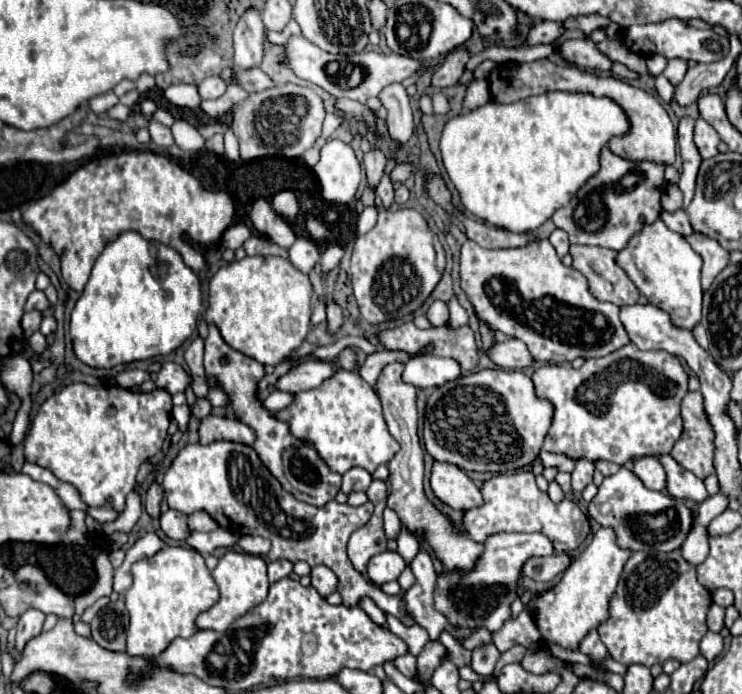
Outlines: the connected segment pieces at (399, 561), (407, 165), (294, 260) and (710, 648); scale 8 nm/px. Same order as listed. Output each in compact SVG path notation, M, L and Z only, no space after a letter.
M382 551L378 555L374 555L368 563L368 577L372 583L382 585L388 581L398 579L398 575L406 569L406 561L398 555L398 551Z
M404 161L404 163L400 163L400 165L392 171L392 183L394 183L394 185L404 183L404 181L410 177L412 169L414 169L414 163L412 163L412 161Z
M298 237L290 247L290 263L302 273L310 273L310 269L314 269L314 265L318 263L316 243L306 237Z
M708 631L700 643L700 655L704 655L706 659L716 659L720 651L722 651L722 637L718 633Z

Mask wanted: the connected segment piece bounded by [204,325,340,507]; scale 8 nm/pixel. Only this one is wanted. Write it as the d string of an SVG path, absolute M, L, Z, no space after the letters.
M210 325L210 333L206 337L206 351L204 351L204 369L208 379L216 379L216 387L222 389L228 395L228 411L234 413L236 419L246 423L254 433L254 449L260 455L262 463L280 479L282 487L296 495L296 499L306 501L310 505L322 507L328 501L332 501L340 491L340 475L334 473L318 455L318 451L300 441L290 433L288 421L280 421L274 417L272 411L268 411L262 405L262 399L258 397L258 381L266 375L264 365L256 359L228 347L224 339L220 337L220 331L216 325Z

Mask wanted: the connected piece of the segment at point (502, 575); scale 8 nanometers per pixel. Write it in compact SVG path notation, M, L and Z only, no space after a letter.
M494 533L484 541L484 551L476 559L474 567L468 571L446 571L442 569L436 575L434 589L434 609L442 613L450 627L460 629L486 629L490 633L498 633L506 619L510 617L510 605L518 597L518 579L522 575L522 567L532 557L552 555L552 541L542 533Z

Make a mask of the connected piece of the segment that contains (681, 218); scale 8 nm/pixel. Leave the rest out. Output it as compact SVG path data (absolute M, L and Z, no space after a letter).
M678 209L678 211L674 211L674 213L662 211L660 219L662 219L672 231L676 231L676 233L680 233L680 235L690 235L690 233L694 231L692 225L690 225L690 221L688 221L686 211L682 211L682 209Z

